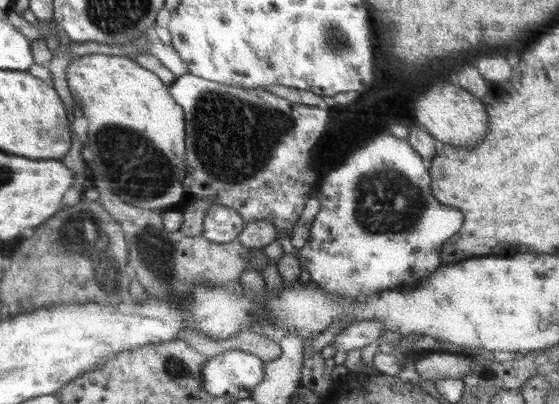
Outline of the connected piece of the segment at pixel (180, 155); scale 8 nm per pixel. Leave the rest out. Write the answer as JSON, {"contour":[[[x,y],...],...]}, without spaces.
{"contour":[[[92,54],[74,58],[67,66],[66,73],[67,83],[72,90],[72,94],[76,96],[76,100],[80,102],[80,108],[84,112],[84,116],[88,118],[88,148],[94,152],[94,164],[100,170],[100,174],[104,176],[104,180],[112,182],[112,191],[116,192],[117,196],[124,202],[132,204],[135,207],[143,209],[167,209],[175,205],[177,202],[185,200],[188,197],[185,182],[185,137],[186,124],[183,108],[176,104],[176,100],[170,94],[170,85],[162,82],[154,72],[146,70],[142,65],[138,66],[133,58],[125,55],[104,56],[104,54]]]}

